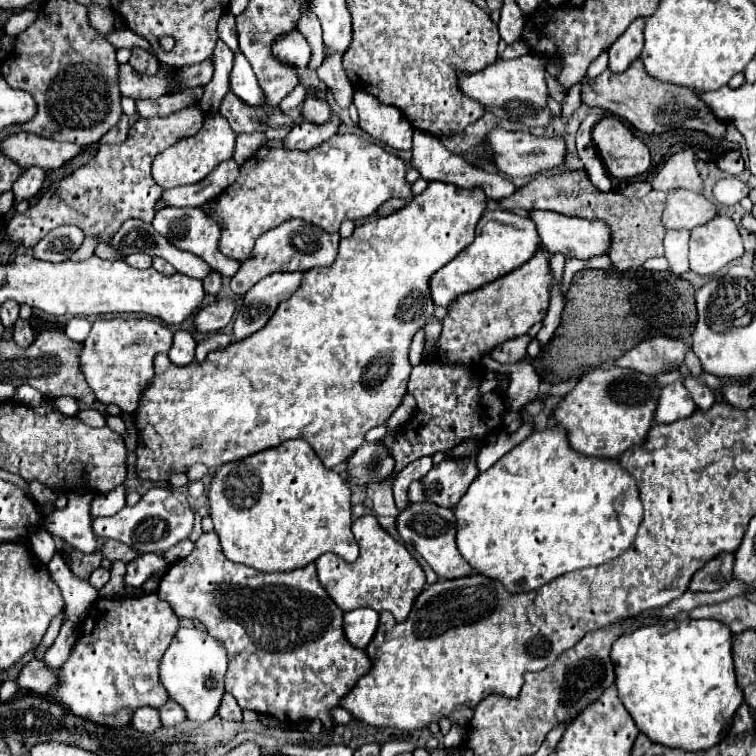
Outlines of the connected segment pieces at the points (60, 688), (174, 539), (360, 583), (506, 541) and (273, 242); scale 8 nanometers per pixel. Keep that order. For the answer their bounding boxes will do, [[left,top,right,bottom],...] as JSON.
[[46,594,180,730],[92,488,194,552],[316,516,426,622],[454,426,642,594],[230,220,340,294]]

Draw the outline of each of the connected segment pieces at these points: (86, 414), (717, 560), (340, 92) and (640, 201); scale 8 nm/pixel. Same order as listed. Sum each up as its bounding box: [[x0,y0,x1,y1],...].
[[76,408,106,428],[690,554,734,592],[316,52,352,108],[500,170,666,272]]

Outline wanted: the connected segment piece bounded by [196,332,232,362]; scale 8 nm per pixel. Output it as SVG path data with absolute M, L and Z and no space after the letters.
M214 332L214 334L210 334L206 340L202 340L202 342L196 346L196 360L202 362L204 356L206 356L206 352L210 352L210 350L214 350L214 348L224 348L224 346L228 346L230 342L232 342L232 336L228 336L228 334L224 334L224 332Z

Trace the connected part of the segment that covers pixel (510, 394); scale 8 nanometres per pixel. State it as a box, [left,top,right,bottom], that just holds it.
[480,355,541,412]

